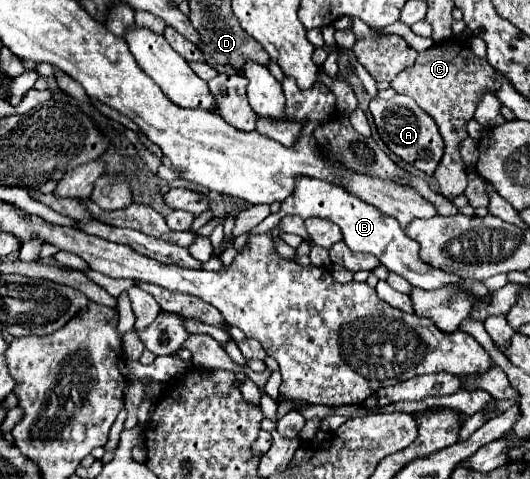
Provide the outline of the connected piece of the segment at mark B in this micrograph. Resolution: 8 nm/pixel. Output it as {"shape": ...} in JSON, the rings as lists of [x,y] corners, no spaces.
{"shape":[[[299,178],[295,184],[295,194],[289,196],[283,204],[281,210],[275,214],[270,214],[261,224],[253,227],[250,232],[246,232],[235,239],[235,249],[239,249],[245,245],[249,234],[262,234],[275,228],[283,216],[287,214],[299,214],[301,218],[311,218],[311,216],[319,216],[319,218],[327,218],[331,222],[335,222],[341,232],[343,232],[343,240],[345,244],[353,250],[353,252],[369,252],[373,256],[377,256],[381,260],[381,264],[389,270],[395,272],[399,276],[403,276],[409,284],[423,288],[423,290],[435,290],[439,286],[447,286],[447,284],[457,284],[461,290],[465,290],[465,294],[471,296],[473,302],[489,302],[491,300],[491,290],[487,290],[487,286],[483,282],[475,282],[469,278],[459,278],[455,274],[447,274],[439,268],[433,268],[429,264],[425,264],[419,258],[419,244],[415,240],[411,240],[403,228],[399,226],[399,222],[391,216],[385,216],[381,210],[377,210],[375,206],[363,202],[361,198],[355,198],[351,192],[347,192],[341,186],[333,186],[329,182],[323,180],[315,180],[315,178]]]}

